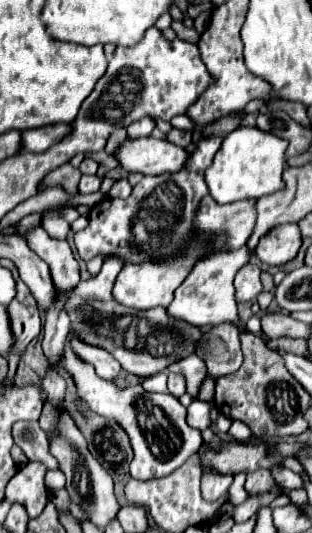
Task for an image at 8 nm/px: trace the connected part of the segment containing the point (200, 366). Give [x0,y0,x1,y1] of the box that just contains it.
[168,354,206,398]

